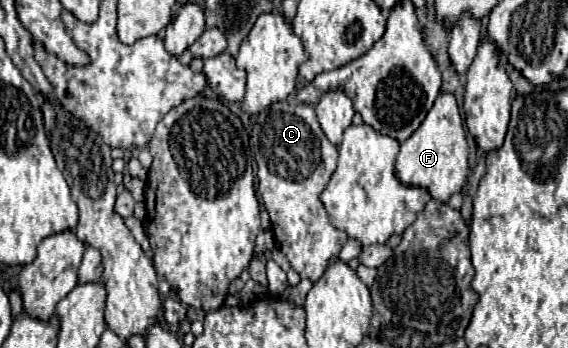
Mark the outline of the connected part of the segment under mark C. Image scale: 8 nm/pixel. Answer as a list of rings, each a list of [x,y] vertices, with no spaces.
[[[277,101],[259,113],[251,131],[251,151],[257,161],[257,193],[271,215],[275,241],[291,267],[315,283],[325,273],[329,257],[335,257],[349,239],[343,229],[333,227],[319,199],[335,173],[337,147],[325,137],[313,105]]]

